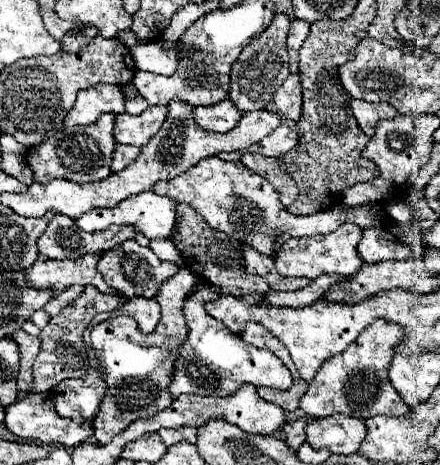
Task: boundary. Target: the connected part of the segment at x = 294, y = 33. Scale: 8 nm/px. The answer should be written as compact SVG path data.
M294 19L292 27L290 27L290 35L288 35L288 55L290 55L290 73L298 71L298 49L304 43L304 39L310 33L310 25L304 21Z

